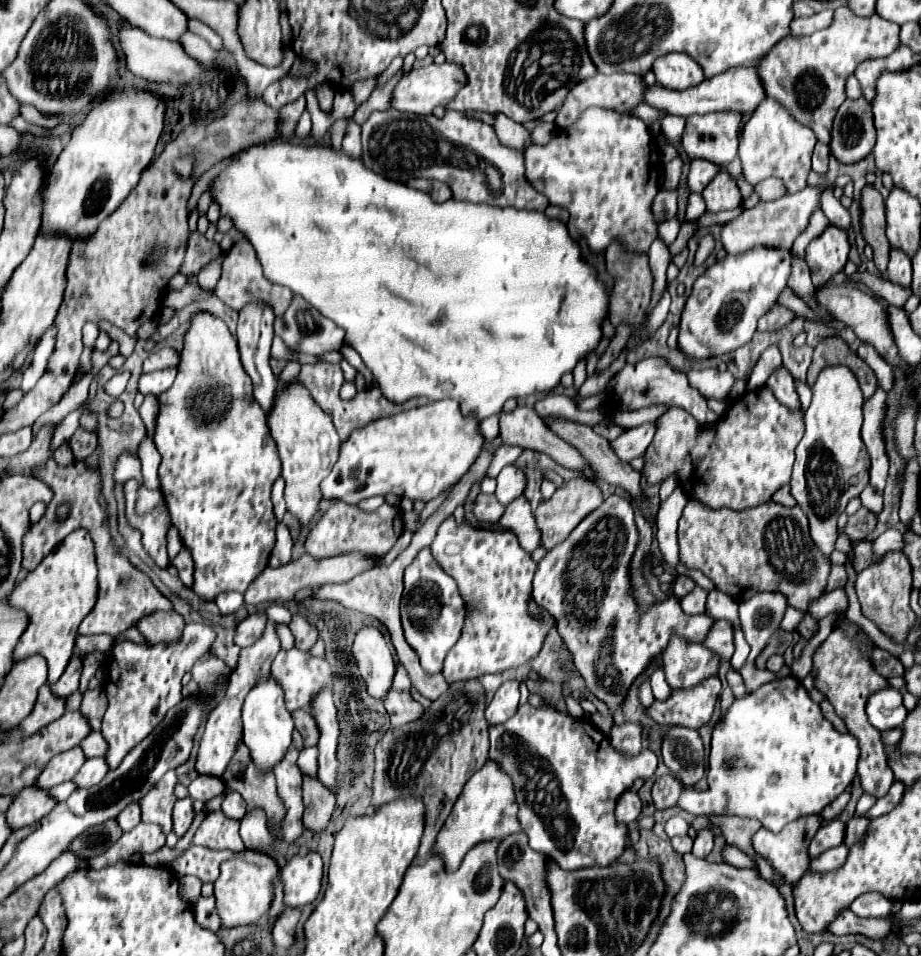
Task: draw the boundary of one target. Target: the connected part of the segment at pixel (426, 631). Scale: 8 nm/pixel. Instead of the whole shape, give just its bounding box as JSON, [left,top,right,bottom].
[401,549,465,673]

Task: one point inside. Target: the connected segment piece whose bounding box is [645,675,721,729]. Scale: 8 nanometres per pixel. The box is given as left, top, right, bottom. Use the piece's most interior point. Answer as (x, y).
(692, 707)

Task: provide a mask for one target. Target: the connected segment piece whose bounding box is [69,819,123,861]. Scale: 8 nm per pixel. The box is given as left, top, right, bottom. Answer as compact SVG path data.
M109 819L99 827L101 829L87 829L81 837L77 837L73 841L73 845L69 845L69 849L73 849L81 859L89 861L89 859L105 853L109 849L109 845L117 843L117 839L123 833L121 827L117 825L117 819Z

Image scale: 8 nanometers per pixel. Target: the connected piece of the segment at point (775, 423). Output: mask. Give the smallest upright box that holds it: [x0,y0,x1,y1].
[643,387,805,509]

